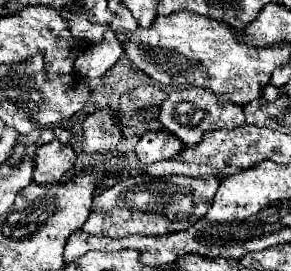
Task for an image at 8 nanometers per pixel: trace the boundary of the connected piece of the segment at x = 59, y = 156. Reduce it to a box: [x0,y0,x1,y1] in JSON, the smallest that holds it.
[34,141,76,183]

